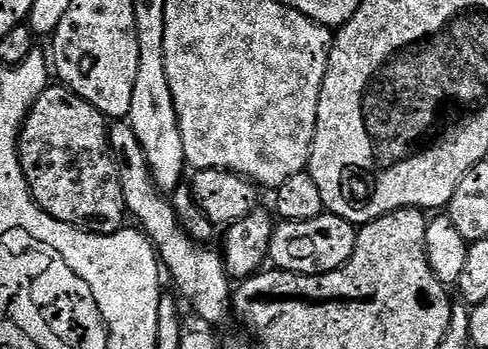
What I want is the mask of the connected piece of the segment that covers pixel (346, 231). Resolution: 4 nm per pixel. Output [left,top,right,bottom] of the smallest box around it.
[269,212,357,274]

